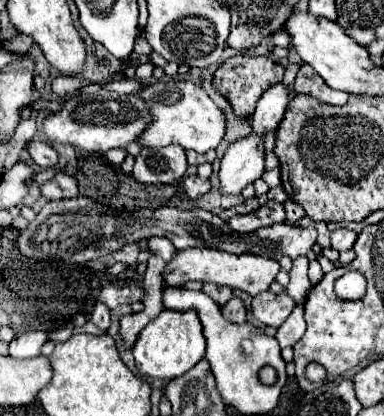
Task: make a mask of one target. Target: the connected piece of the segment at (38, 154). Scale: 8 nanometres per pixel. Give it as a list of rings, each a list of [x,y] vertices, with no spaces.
[[[33,142],[29,152],[31,152],[31,158],[37,166],[53,168],[57,164],[57,152],[51,146],[47,146],[45,142]]]

